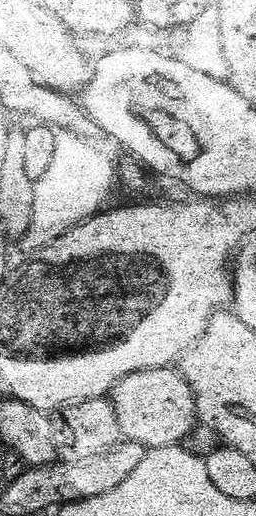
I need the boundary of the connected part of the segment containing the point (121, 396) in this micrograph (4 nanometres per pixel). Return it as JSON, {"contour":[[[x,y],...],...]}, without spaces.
{"contour":[[[174,371],[126,380],[113,394],[113,407],[124,441],[147,456],[176,452],[184,447],[183,439],[197,428],[193,390],[189,390],[182,374]]]}

